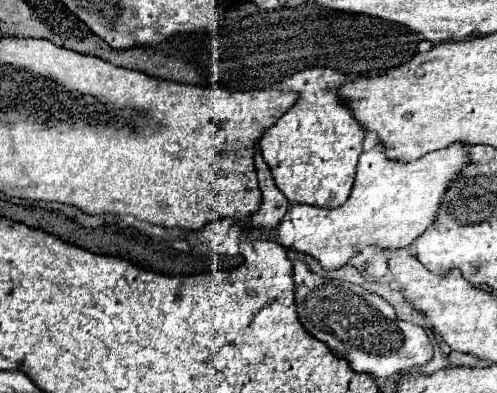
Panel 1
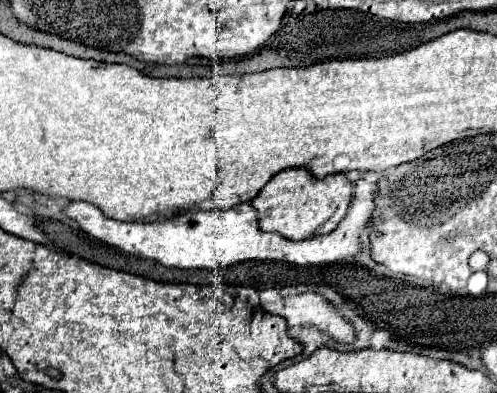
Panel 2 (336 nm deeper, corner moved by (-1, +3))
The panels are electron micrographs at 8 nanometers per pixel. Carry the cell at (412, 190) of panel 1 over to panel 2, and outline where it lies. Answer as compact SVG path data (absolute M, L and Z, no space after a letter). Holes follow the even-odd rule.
M362 174L356 180L356 192L354 192L354 200L348 208L348 214L344 216L344 220L326 236L314 236L308 240L288 240L276 232L264 232L260 230L260 222L256 216L256 210L250 202L236 206L232 210L210 210L210 212L202 212L202 210L188 210L182 212L170 220L162 220L162 222L154 222L154 224L142 224L142 222L120 222L114 218L104 216L104 212L88 202L68 202L64 212L74 218L82 230L86 230L92 238L114 246L126 254L140 256L140 258L150 258L160 262L162 266L168 268L226 268L244 260L274 260L274 262L288 262L294 266L328 266L328 264L338 264L338 262L354 262L354 256L360 252L362 244L368 240L370 232L372 232L372 212L376 210L376 196L380 196L380 190L376 188L378 178L370 178L366 174Z

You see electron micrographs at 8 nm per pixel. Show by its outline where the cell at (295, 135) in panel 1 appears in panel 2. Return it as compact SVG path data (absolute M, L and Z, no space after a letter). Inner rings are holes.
M286 168L272 176L272 180L258 192L252 206L258 212L260 228L278 232L290 240L304 240L332 232L344 218L352 198L352 182L338 172L324 178L314 178L308 168Z

